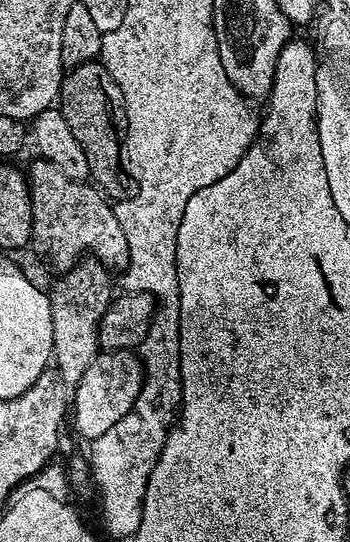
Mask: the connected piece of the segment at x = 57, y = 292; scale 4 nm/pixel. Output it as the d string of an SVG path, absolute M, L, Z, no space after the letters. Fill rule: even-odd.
M88 255L78 260L75 266L60 273L56 277L53 289L48 289L55 370L63 378L65 387L70 390L77 387L79 378L83 378L87 366L91 366L91 362L97 357L99 351L97 327L110 302L115 298L109 276L111 276L110 269L100 260Z

